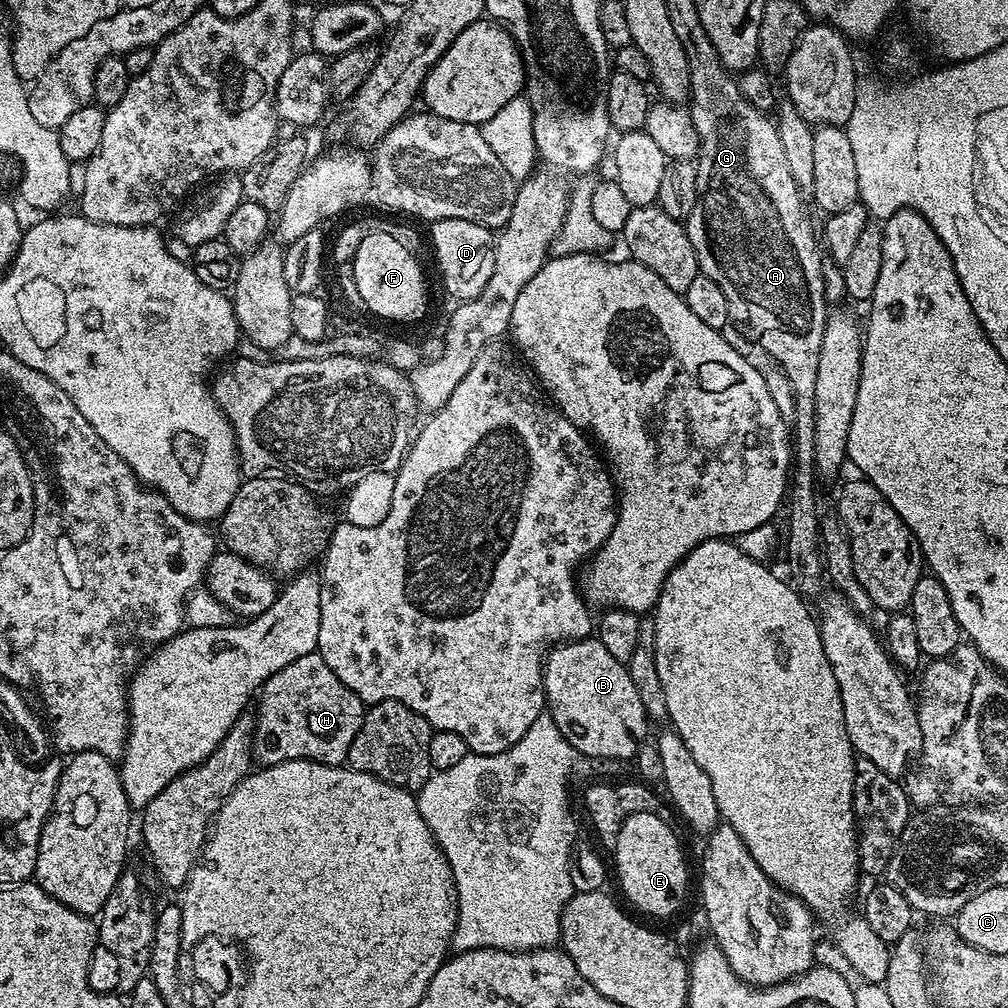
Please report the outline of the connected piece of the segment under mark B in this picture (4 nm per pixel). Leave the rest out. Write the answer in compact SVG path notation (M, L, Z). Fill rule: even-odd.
M598 638L564 642L547 653L544 699L558 730L562 730L581 757L631 761L645 743L650 721L628 673L628 665L613 658Z

